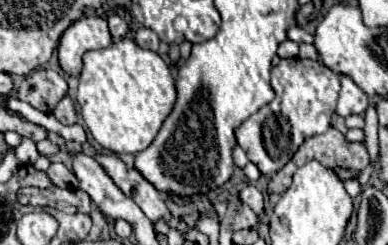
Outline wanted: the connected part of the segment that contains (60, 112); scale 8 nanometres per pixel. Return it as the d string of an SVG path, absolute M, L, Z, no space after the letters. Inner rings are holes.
M65 95L59 105L53 109L53 115L59 123L63 125L73 125L77 121L77 115L75 115L75 107L73 107L73 101L69 95Z

